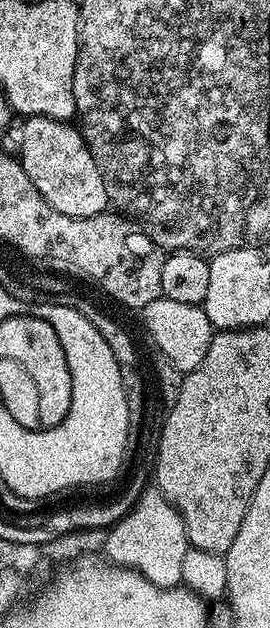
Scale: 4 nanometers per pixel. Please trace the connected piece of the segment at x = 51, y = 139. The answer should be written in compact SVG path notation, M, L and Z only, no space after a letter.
M28 116L22 123L23 137L19 140L17 156L23 165L25 174L29 174L29 182L33 182L33 186L37 186L41 198L45 198L45 202L49 202L49 206L53 206L53 210L77 218L89 218L99 212L108 211L109 201L103 175L78 127L65 120L54 120L44 116Z

